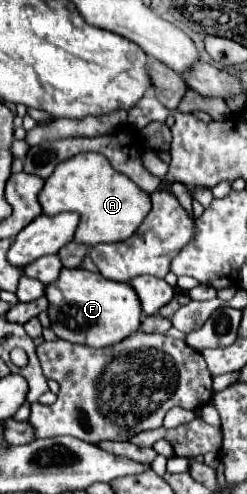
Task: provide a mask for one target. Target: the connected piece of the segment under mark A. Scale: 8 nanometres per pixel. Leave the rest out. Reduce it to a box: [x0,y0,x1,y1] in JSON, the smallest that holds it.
[38,153,150,247]

